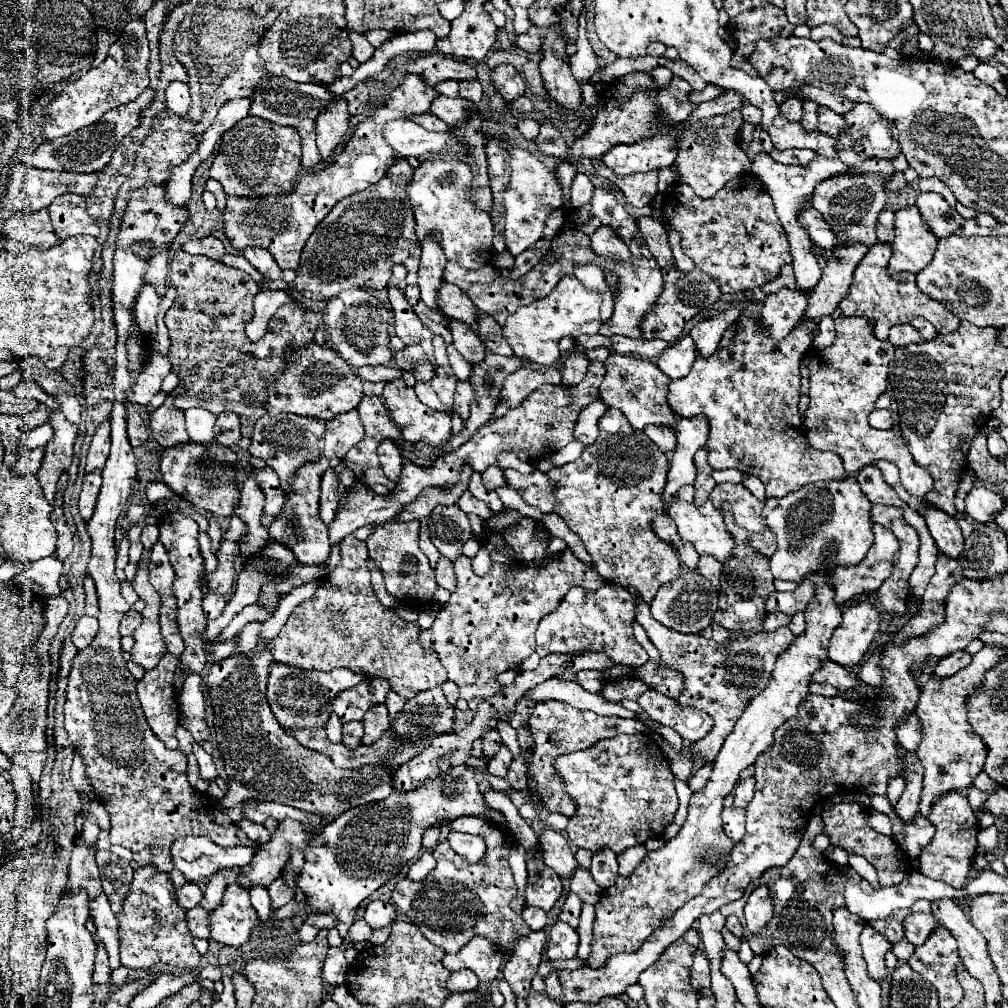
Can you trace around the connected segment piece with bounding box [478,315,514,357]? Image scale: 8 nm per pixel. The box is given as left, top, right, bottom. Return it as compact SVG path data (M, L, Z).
M482 315L480 317L480 323L478 323L478 335L480 339L484 341L484 345L492 351L492 353L498 353L498 355L514 355L504 333L502 333L502 327L492 319L492 317L486 317Z

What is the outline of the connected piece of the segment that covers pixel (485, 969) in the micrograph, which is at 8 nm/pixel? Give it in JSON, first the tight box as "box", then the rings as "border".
{"box":[442,937,504,983],"border":[[[474,937],[462,951],[448,953],[442,963],[450,971],[470,969],[476,973],[480,983],[492,983],[500,977],[504,955],[486,937]]]}

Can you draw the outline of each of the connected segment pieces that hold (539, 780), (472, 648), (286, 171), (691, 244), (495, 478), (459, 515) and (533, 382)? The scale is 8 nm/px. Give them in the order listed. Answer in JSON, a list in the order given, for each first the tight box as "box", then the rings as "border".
[{"box":[528,701,648,817],"border":[[[540,701],[534,707],[534,713],[528,719],[528,727],[534,739],[534,747],[530,749],[532,761],[528,765],[530,777],[534,779],[538,791],[540,791],[540,799],[544,803],[544,807],[548,811],[556,811],[556,813],[564,813],[568,817],[572,817],[576,813],[576,805],[574,799],[568,795],[566,791],[566,783],[564,779],[558,775],[558,771],[554,769],[554,761],[560,755],[568,755],[572,751],[584,751],[590,749],[592,745],[596,745],[602,739],[610,739],[616,737],[620,733],[626,735],[636,735],[636,733],[646,733],[648,725],[642,719],[622,719],[622,717],[600,717],[592,711],[582,711],[582,709],[574,709],[568,703],[560,703],[560,701]]]},{"box":[418,547,606,701],"border":[[[566,547],[564,551],[556,553],[554,557],[542,561],[540,565],[504,565],[504,563],[496,563],[494,569],[486,575],[486,577],[478,577],[472,571],[470,559],[462,557],[458,561],[454,561],[454,569],[458,573],[458,585],[452,591],[450,601],[446,603],[446,607],[440,609],[434,625],[430,629],[422,629],[418,633],[418,643],[422,645],[424,651],[432,651],[438,655],[440,663],[444,665],[448,679],[460,685],[460,697],[466,701],[472,701],[474,697],[494,697],[502,685],[496,681],[496,677],[508,669],[518,669],[520,663],[524,663],[524,659],[528,659],[534,653],[534,631],[538,621],[556,609],[558,601],[568,593],[570,587],[580,585],[586,589],[598,589],[602,587],[606,581],[604,577],[598,575],[598,571],[594,567],[590,567],[588,563],[580,561],[570,547]]]},{"box":[210,115,302,197],"border":[[[250,115],[222,135],[220,151],[210,167],[210,177],[222,183],[228,197],[286,195],[292,193],[296,177],[300,175],[300,153],[302,139],[294,127],[280,127]]]},{"box":[664,163,792,293],"border":[[[674,163],[670,169],[674,173],[674,183],[664,193],[664,223],[678,231],[682,251],[696,263],[696,269],[708,273],[718,283],[722,293],[760,287],[772,281],[782,265],[792,263],[790,245],[774,213],[770,195],[754,173],[738,175],[718,191],[718,197],[702,199],[680,179]]]},{"box":[482,465,506,489],"border":[[[498,465],[488,467],[488,469],[482,473],[482,481],[484,481],[484,485],[486,485],[488,489],[498,489],[498,487],[506,485],[504,475],[502,475],[502,469],[500,469]]]},{"box":[428,505,472,561],"border":[[[436,505],[428,517],[428,529],[438,551],[452,561],[462,557],[462,547],[472,537],[470,521],[460,507]]]},{"box":[492,367,560,417],"border":[[[520,367],[518,371],[510,373],[502,387],[502,397],[506,397],[506,405],[498,405],[492,417],[502,417],[510,407],[520,405],[530,391],[538,389],[540,385],[560,385],[560,371],[556,367]]]}]

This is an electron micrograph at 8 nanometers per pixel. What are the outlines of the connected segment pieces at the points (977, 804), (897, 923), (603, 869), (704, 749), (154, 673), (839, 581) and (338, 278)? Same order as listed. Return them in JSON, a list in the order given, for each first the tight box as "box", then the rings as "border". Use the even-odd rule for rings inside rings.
[{"box":[966,787,988,811],"border":[[[970,787],[966,795],[968,795],[970,807],[972,807],[974,811],[982,809],[982,805],[984,805],[984,803],[986,803],[986,799],[988,799],[988,793],[986,793],[986,791],[982,791],[982,789],[978,789],[978,787]]]},{"box":[868,909,910,943],"border":[[[898,909],[894,913],[890,913],[886,919],[882,919],[882,921],[870,921],[868,925],[874,931],[882,933],[890,943],[896,943],[896,941],[902,939],[902,921],[904,921],[904,917],[908,913],[910,913],[910,909]]]},{"box":[590,849,618,889],"border":[[[602,849],[602,853],[594,853],[590,873],[594,881],[600,885],[600,889],[610,889],[618,877],[618,861],[616,853],[610,853],[610,849]]]},{"box":[636,599,794,763],"border":[[[638,599],[636,621],[644,627],[648,639],[660,651],[658,667],[674,669],[684,675],[684,689],[676,699],[676,703],[680,707],[694,707],[706,711],[714,719],[714,725],[706,737],[702,737],[696,743],[686,743],[686,747],[690,747],[690,751],[696,757],[712,763],[722,747],[722,741],[734,729],[734,723],[738,721],[750,699],[766,689],[778,655],[790,647],[794,635],[790,633],[788,627],[776,629],[774,633],[734,633],[738,637],[730,635],[724,643],[706,639],[702,635],[682,635],[654,621],[650,605],[644,603],[642,599]]]},{"box":[136,653,180,749],"border":[[[166,653],[158,661],[158,665],[154,669],[148,669],[136,685],[138,699],[142,703],[148,725],[154,731],[154,735],[166,743],[168,749],[178,747],[174,731],[180,723],[180,709],[176,703],[174,689],[166,685],[166,681],[170,681],[170,677],[174,675],[176,667],[178,667],[178,657]]]},{"box":[826,525,898,605],"border":[[[874,525],[874,545],[860,561],[860,565],[838,567],[826,573],[830,587],[834,591],[834,601],[842,605],[856,595],[872,593],[874,589],[878,589],[878,585],[882,585],[882,581],[892,571],[896,551],[898,551],[896,537],[888,529]]]},{"box":[292,155,420,301],"border":[[[398,155],[378,185],[370,185],[360,193],[340,199],[310,235],[292,289],[306,299],[324,301],[352,287],[386,287],[396,263],[412,267],[412,273],[416,273],[420,245],[414,237],[412,207],[404,193],[410,173],[412,165],[406,157]]]}]

